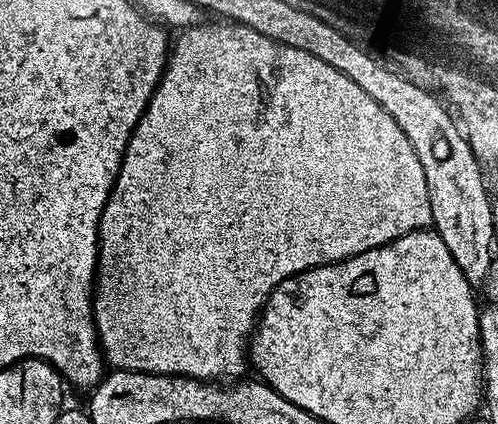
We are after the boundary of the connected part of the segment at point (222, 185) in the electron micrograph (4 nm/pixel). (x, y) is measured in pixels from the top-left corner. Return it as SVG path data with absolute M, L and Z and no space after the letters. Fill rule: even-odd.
M201 24L185 29L180 39L175 39L171 47L168 61L164 68L164 75L160 78L160 84L152 94L148 102L148 109L140 117L140 122L134 128L132 138L124 153L124 159L120 170L116 174L116 183L110 192L110 196L104 205L104 211L100 217L100 256L96 260L96 284L92 300L92 312L96 315L96 336L100 340L100 349L104 355L104 361L109 367L118 370L145 370L147 374L184 374L188 378L203 378L205 380L236 380L246 370L246 351L250 345L250 339L254 333L254 327L258 322L258 315L264 309L264 304L272 294L272 289L282 280L293 278L301 274L303 270L313 270L316 266L329 266L331 262L344 262L355 254L370 252L370 248L385 246L393 242L395 238L406 236L415 230L422 230L432 226L432 213L430 212L430 196L426 188L426 176L422 172L422 164L402 128L394 124L391 116L377 104L350 76L338 72L338 68L330 68L326 60L318 60L318 56L310 56L310 52L302 52L298 48L290 48L281 42L270 40L262 36L262 32L254 32L254 28L239 24L220 24L224 26L208 26Z

